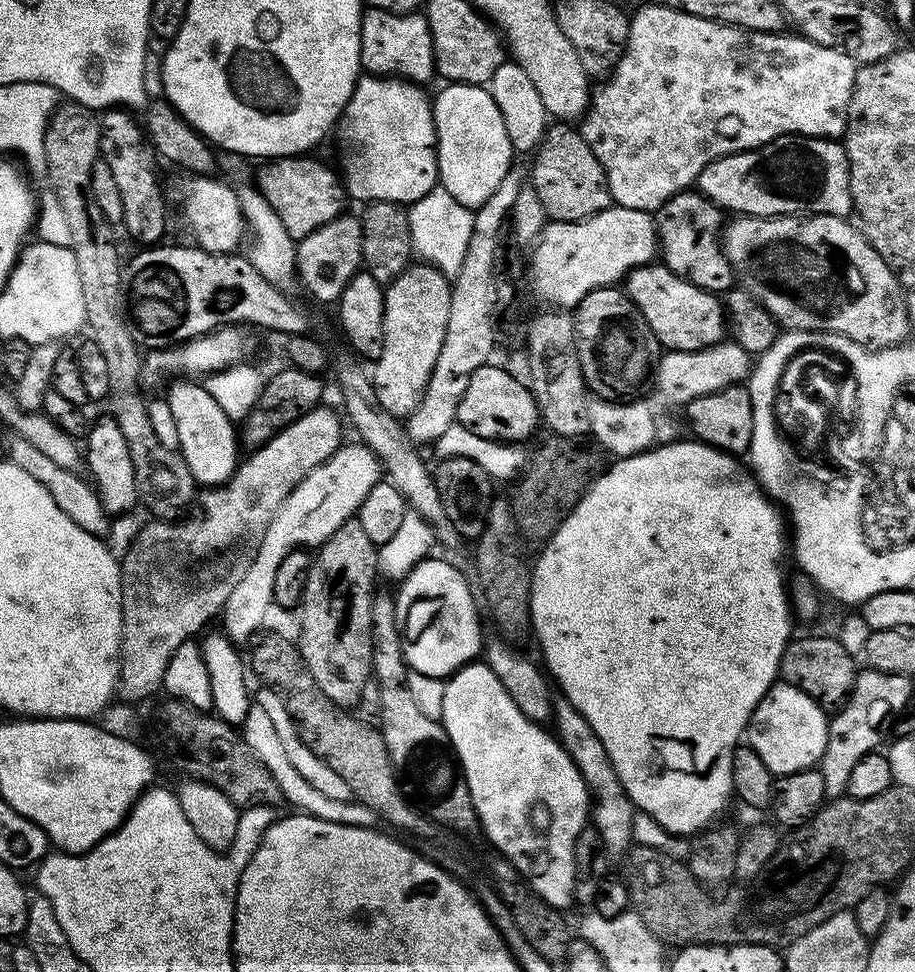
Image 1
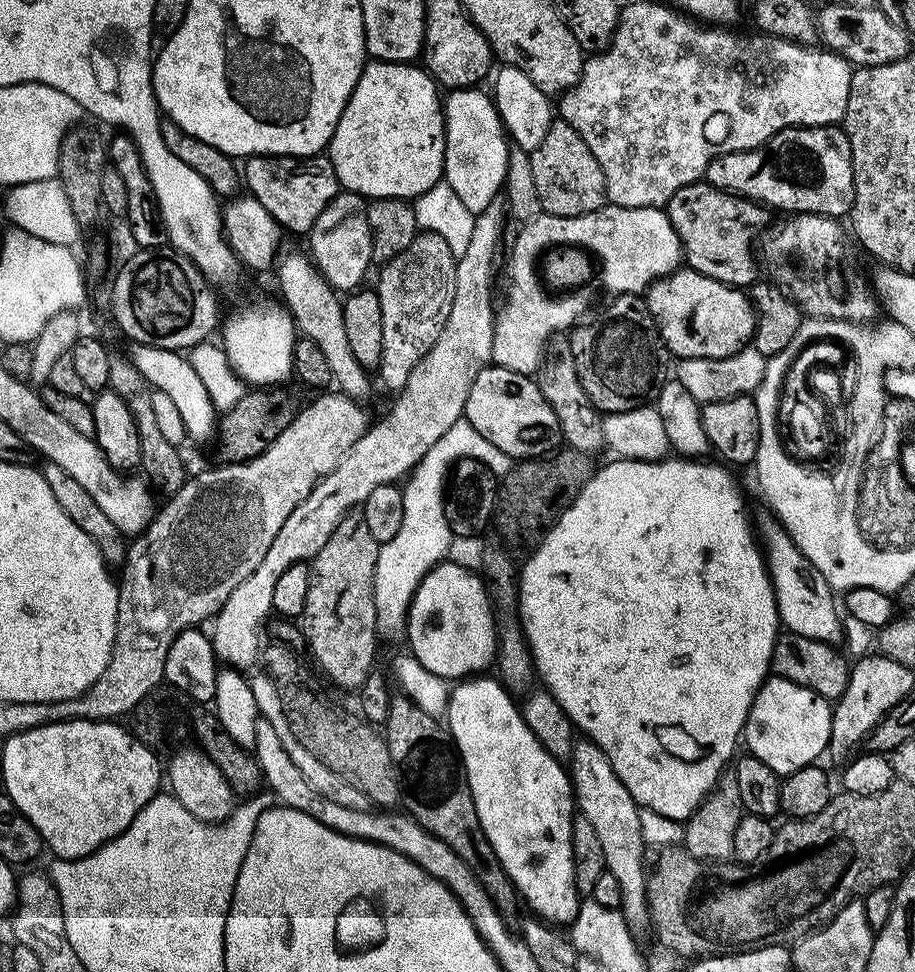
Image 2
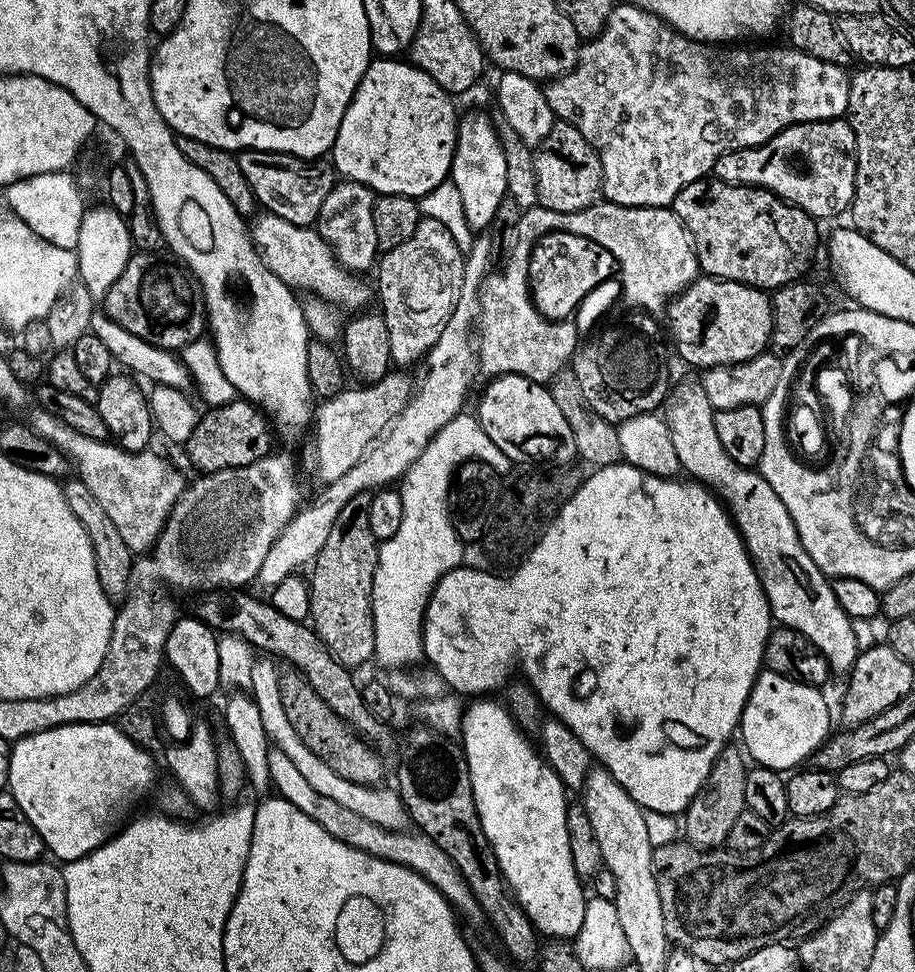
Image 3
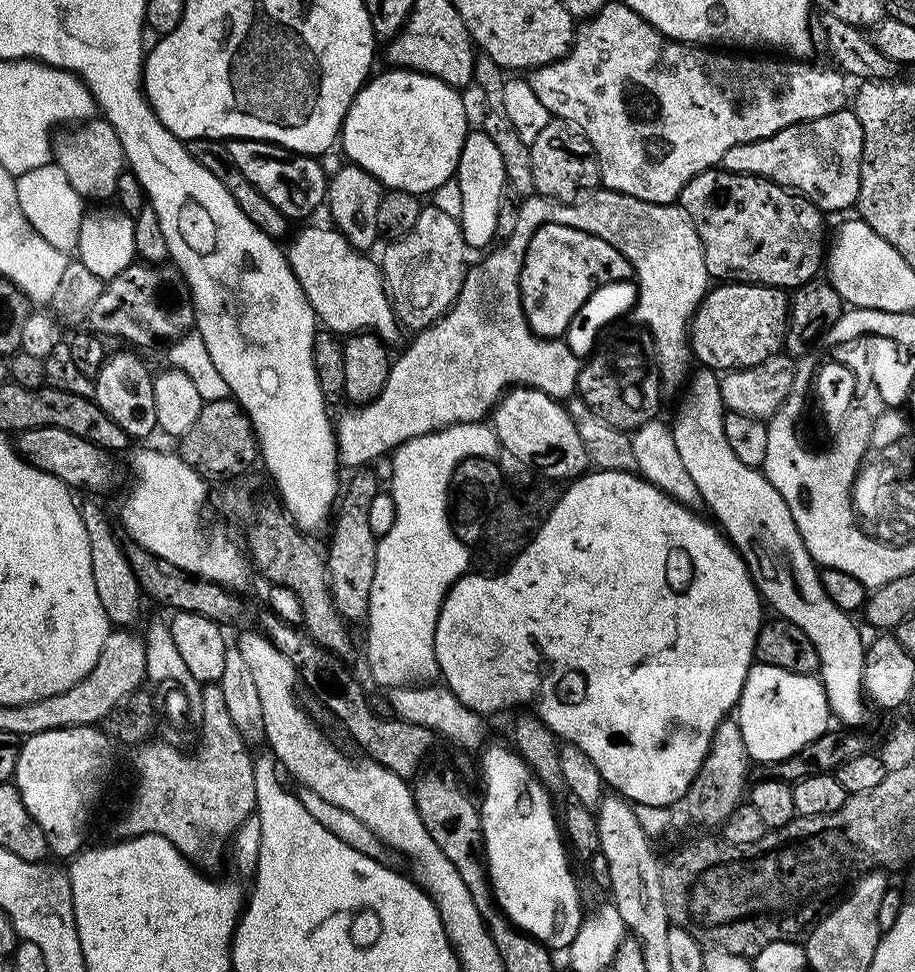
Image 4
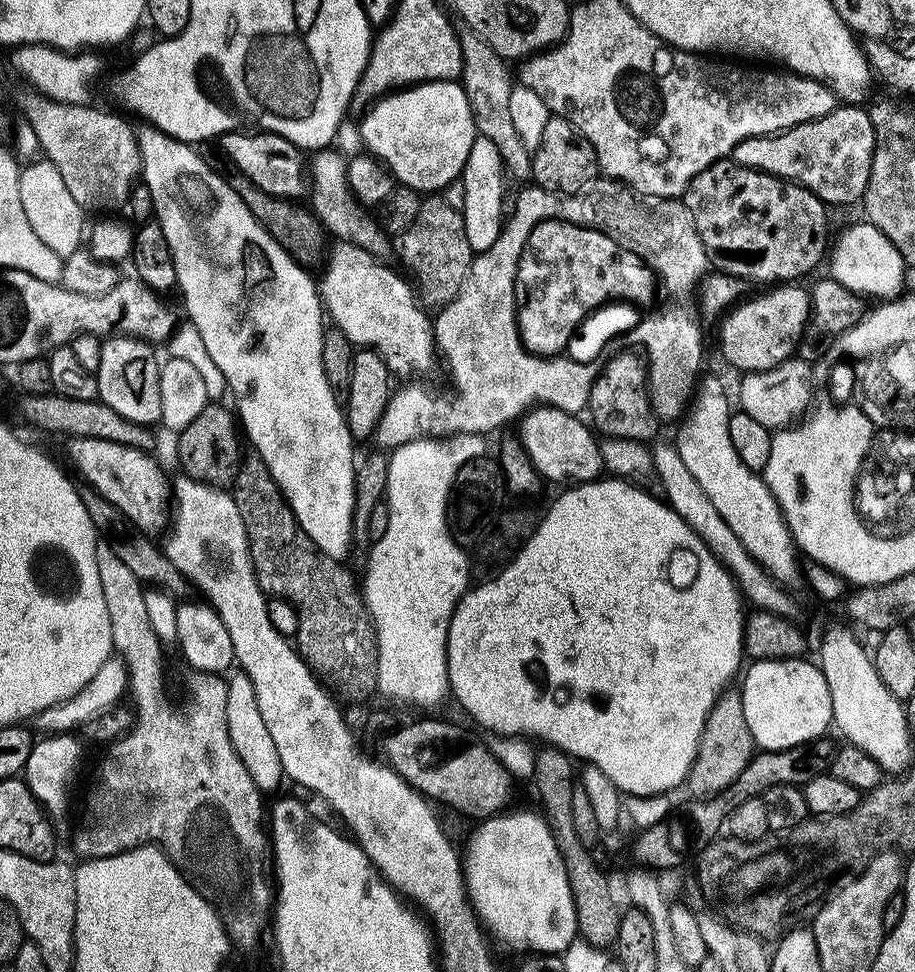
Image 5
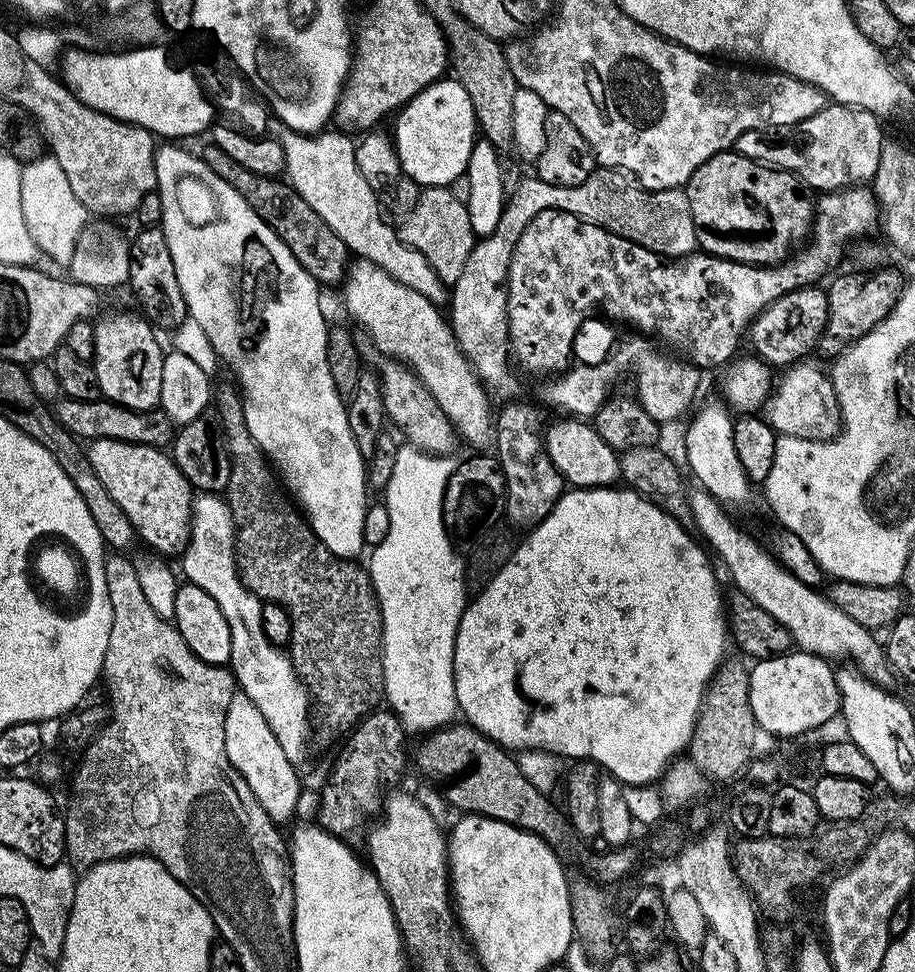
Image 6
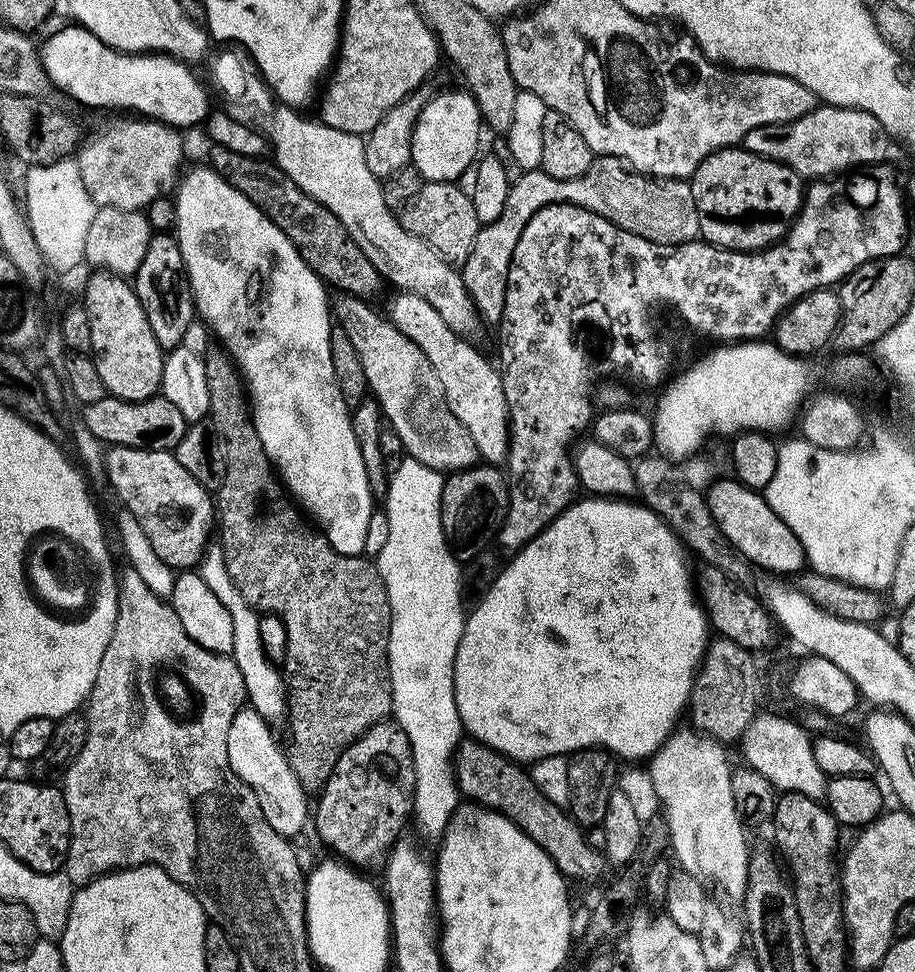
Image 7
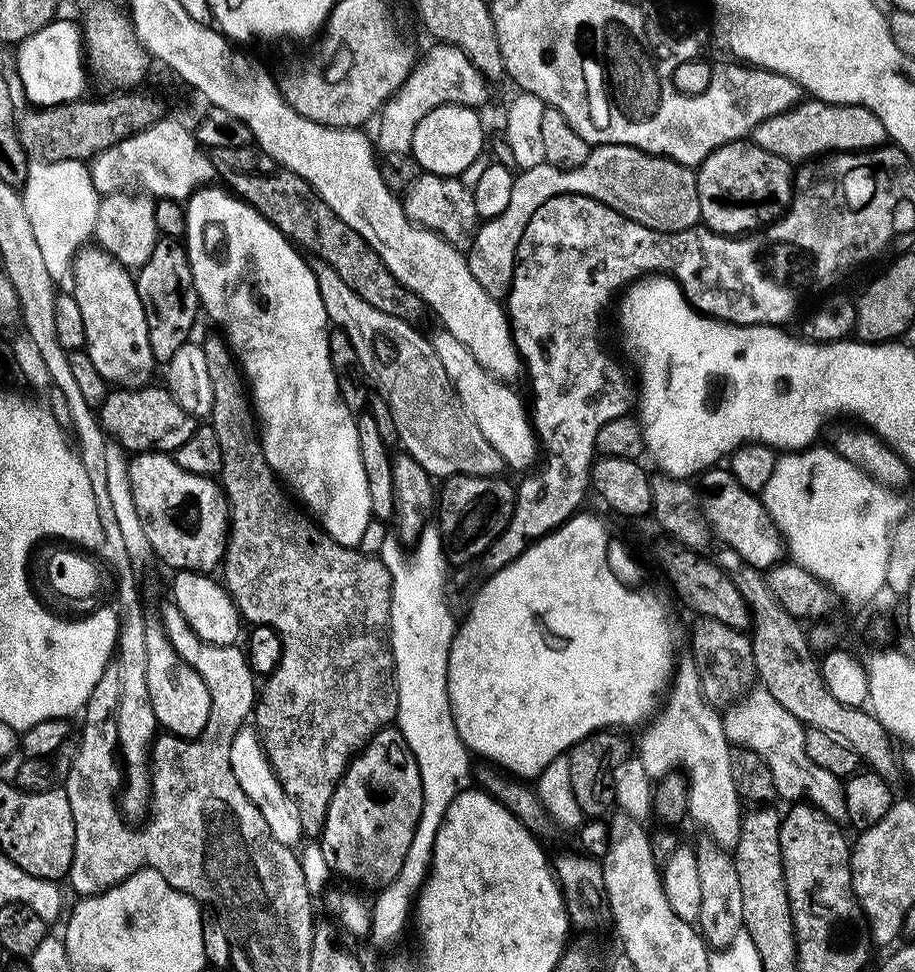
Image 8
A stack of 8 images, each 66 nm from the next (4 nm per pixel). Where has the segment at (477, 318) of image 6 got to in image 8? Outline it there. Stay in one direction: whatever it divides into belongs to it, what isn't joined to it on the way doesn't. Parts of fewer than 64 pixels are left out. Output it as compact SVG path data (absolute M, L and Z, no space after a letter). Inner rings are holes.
M598 144L589 151L586 162L573 168L555 168L539 164L517 171L510 186L510 202L506 210L497 216L489 216L476 229L476 236L466 249L470 274L478 278L478 286L486 294L497 298L508 295L516 264L518 242L526 222L546 198L558 194L582 194L618 210L642 226L650 226L655 232L681 232L701 223L696 189L695 171L687 164L679 164L664 156L651 156L625 144Z

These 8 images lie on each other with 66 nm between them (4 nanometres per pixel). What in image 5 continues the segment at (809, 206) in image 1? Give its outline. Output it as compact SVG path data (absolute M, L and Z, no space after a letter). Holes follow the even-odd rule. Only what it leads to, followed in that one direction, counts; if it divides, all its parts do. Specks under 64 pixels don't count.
M837 106L833 112L817 120L807 120L770 136L746 138L738 142L738 146L734 146L731 159L747 168L756 168L759 172L768 172L771 176L778 176L782 180L790 180L793 184L809 188L825 205L852 204L855 200L857 203L864 199L875 141L872 120L863 107Z

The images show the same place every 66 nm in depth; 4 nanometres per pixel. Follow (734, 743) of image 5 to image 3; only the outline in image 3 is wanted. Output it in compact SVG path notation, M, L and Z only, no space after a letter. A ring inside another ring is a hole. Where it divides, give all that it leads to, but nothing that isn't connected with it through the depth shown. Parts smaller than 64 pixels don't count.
M726 746L718 754L706 782L694 794L688 807L682 813L682 836L695 848L723 848L727 842L727 834L733 829L734 822L745 810L746 774L749 765L744 764L746 756L739 747Z

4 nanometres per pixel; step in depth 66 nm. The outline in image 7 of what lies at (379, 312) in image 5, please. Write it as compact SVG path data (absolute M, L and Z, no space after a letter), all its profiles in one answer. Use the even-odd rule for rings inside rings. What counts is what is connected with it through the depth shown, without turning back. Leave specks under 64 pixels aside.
M401 291L386 309L386 315L392 324L410 342L414 342L426 354L430 366L434 366L434 374L438 374L438 382L442 382L442 390L454 418L470 430L470 438L480 451L480 460L493 466L500 466L508 459L508 403L504 393L504 378L497 365L492 364L461 333L450 330L446 322L442 322L442 314L413 292Z

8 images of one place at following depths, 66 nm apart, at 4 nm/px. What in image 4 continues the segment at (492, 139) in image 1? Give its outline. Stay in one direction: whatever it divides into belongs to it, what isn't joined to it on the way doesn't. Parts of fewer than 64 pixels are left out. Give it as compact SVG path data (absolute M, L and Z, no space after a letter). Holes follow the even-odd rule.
M479 130L469 131L462 146L462 154L458 158L454 178L458 186L462 186L462 214L458 219L464 240L469 249L487 249L497 239L495 236L496 227L500 224L500 199L503 198L504 192L506 193L502 158L487 134Z

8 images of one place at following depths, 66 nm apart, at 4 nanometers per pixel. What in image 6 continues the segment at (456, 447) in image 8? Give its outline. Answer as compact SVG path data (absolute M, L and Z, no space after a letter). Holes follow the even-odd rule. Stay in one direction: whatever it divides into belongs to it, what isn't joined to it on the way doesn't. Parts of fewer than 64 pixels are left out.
M388 358L383 362L385 364L378 368L378 375L384 390L384 411L387 419L391 423L393 420L404 431L403 439L411 447L418 448L422 452L431 452L433 456L451 453L452 447L458 444L457 433L438 406L436 399L430 394L428 387L411 368L401 364L400 361Z

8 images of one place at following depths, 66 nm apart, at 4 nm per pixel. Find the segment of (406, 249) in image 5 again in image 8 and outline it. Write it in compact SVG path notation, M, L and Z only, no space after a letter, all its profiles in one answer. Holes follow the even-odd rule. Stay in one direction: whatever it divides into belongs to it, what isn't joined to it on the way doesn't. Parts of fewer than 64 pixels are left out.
M421 171L415 181L409 183L402 196L404 212L421 228L437 232L455 248L464 250L476 236L476 229L482 223L482 217L474 206L471 188L455 176L439 176L433 172Z

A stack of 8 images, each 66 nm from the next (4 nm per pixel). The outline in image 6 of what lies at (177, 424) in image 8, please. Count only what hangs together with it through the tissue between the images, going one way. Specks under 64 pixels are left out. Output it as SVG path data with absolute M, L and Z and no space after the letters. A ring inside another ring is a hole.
M60 398L55 401L56 420L73 436L84 442L110 438L118 442L134 442L151 448L167 449L174 439L172 419L163 410L139 412L126 406L118 406L113 400L70 400Z

